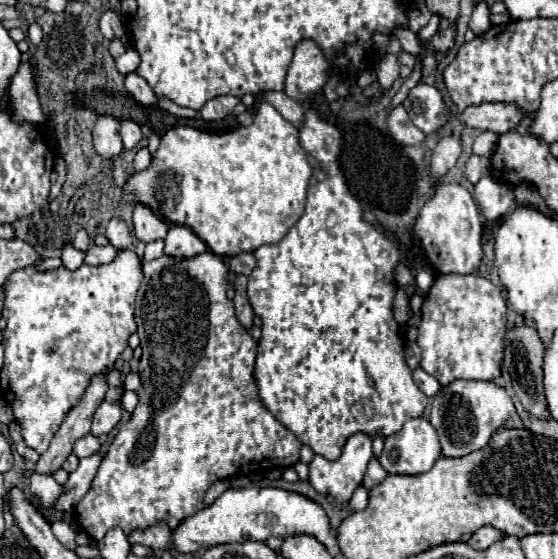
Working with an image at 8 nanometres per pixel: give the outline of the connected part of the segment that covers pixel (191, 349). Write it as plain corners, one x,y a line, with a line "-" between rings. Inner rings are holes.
212,252
190,260
160,256
144,262
144,280
136,296
136,334
142,340
140,402
132,418
120,426
92,488
76,506
78,522
94,540
102,540
110,528
122,528
128,536
160,520
168,522
170,530
176,530
184,518
204,508
204,494
216,480
268,468
288,468
298,462
302,442
284,428
258,398
252,376
256,340
236,320
226,288
228,266
224,258

